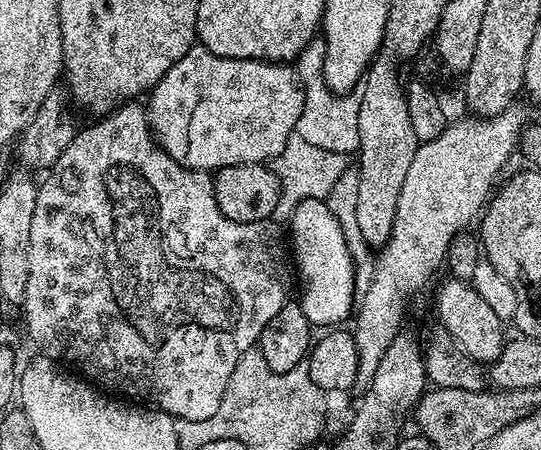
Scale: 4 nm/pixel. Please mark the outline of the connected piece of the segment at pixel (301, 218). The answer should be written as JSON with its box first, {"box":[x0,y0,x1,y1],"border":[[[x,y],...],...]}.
{"box":[290,200,358,330],"border":[[[307,200],[306,202],[298,202],[298,206],[294,210],[294,214],[290,218],[290,225],[292,224],[292,236],[290,232],[290,256],[294,261],[294,268],[300,271],[300,284],[304,289],[301,290],[300,296],[298,296],[298,303],[302,306],[302,310],[306,314],[306,318],[308,319],[308,323],[315,326],[320,330],[328,330],[333,326],[340,326],[344,319],[351,317],[354,312],[354,301],[358,296],[358,288],[356,292],[356,268],[352,265],[352,252],[348,249],[348,244],[344,241],[344,236],[346,236],[345,228],[340,225],[340,220],[332,213],[331,207],[324,200]]]}

